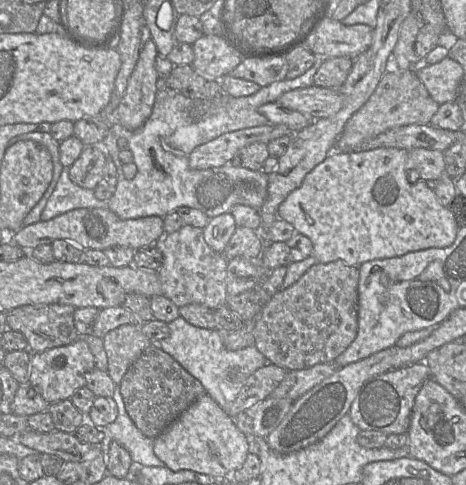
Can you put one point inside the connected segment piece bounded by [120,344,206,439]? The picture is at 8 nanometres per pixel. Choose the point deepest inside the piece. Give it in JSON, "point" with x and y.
{"point":[156,389]}

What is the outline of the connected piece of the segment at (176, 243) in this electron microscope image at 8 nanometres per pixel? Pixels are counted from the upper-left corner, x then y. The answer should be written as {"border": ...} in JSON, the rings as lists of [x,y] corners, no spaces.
{"border":[[[185,224],[175,232],[165,233],[154,246],[163,255],[162,266],[157,271],[163,296],[178,307],[190,303],[201,304],[210,309],[226,306],[227,259],[206,244],[202,228]]]}

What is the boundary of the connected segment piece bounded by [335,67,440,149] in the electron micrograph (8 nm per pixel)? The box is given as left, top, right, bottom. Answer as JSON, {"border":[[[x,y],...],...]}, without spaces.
{"border":[[[390,67],[367,102],[348,120],[335,144],[335,149],[355,148],[363,140],[399,126],[430,124],[439,106],[440,104],[434,101],[414,70]]]}

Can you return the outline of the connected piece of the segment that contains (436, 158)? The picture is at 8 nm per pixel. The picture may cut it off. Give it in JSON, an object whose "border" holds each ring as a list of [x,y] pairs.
{"border":[[[425,148],[409,150],[406,170],[414,169],[424,181],[438,180],[445,174],[444,152]]]}

